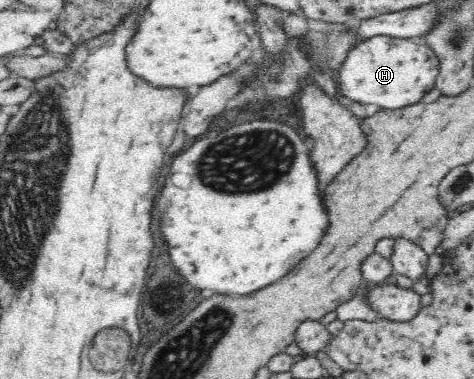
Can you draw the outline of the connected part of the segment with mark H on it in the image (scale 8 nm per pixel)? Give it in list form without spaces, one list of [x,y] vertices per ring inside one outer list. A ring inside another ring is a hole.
[[[373,36],[357,42],[344,57],[334,77],[338,91],[359,104],[375,104],[385,110],[397,110],[419,102],[434,88],[439,70],[437,64],[433,64],[430,48],[414,38]]]

